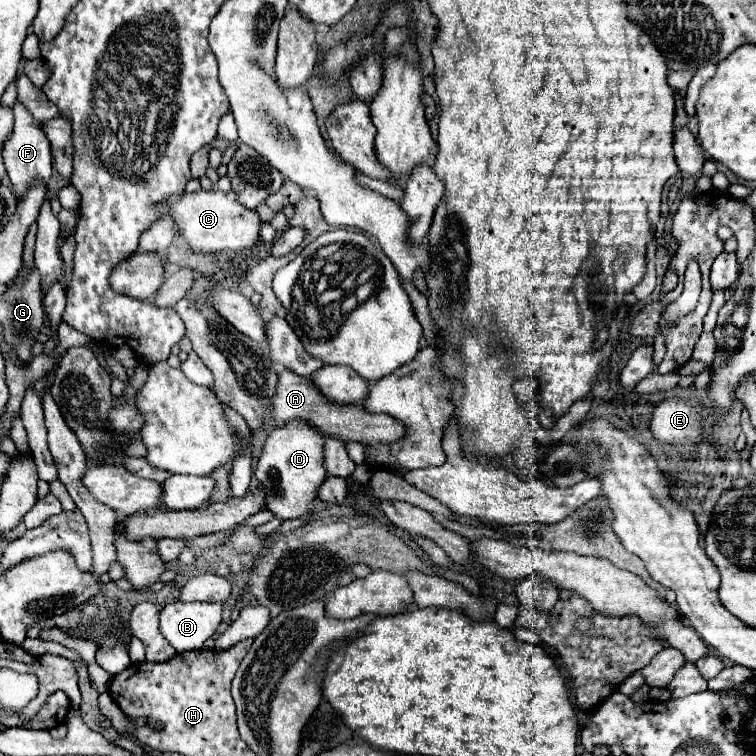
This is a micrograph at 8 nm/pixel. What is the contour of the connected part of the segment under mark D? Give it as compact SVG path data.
M291 422L283 428L275 428L263 446L263 452L255 466L255 478L265 492L265 508L279 520L303 518L313 510L317 490L325 482L323 468L323 444L325 436L303 422Z

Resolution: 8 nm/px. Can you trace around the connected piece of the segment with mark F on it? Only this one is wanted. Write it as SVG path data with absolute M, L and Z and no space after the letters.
M15 102L13 112L15 112L15 128L13 128L13 134L7 138L7 144L3 148L3 158L5 158L5 168L7 168L7 174L11 180L11 188L17 194L17 200L21 200L27 194L27 190L31 188L31 182L35 182L35 180L47 182L47 178L51 178L51 174L53 174L51 160L53 158L51 158L49 140L43 134L41 126L35 124L33 116L19 102Z

